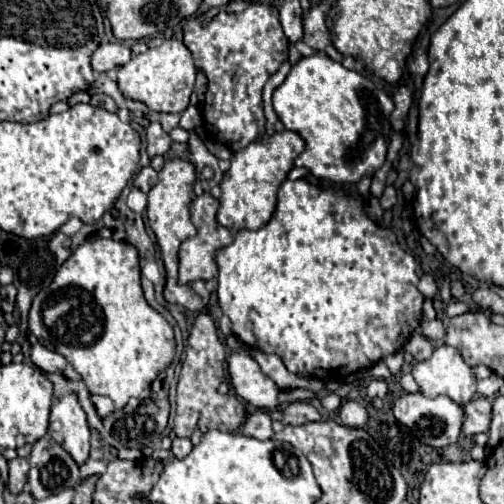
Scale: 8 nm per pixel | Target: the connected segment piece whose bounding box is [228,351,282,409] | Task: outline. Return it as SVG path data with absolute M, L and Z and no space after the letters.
M232 353L228 359L228 371L236 393L258 409L274 409L280 405L280 387L266 377L258 363L248 353Z

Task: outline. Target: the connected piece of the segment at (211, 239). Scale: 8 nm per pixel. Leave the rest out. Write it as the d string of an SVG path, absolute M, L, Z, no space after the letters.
M202 193L190 203L192 223L196 225L198 233L196 233L196 237L182 241L182 247L180 247L180 253L178 253L178 257L180 257L180 285L186 285L186 283L196 281L196 279L202 279L202 281L212 279L218 273L218 267L216 267L216 261L214 261L216 251L234 241L232 233L216 221L216 211L218 211L218 199L214 199L210 193Z

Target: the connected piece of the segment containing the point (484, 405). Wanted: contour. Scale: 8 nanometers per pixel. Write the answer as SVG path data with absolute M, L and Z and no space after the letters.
M486 397L472 399L470 403L462 405L466 419L462 421L462 433L464 435L478 435L486 433L492 419L492 403Z

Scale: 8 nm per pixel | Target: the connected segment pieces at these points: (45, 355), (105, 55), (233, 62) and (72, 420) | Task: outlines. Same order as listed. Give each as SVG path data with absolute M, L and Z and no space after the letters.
M36 343L32 347L32 361L44 373L62 373L66 369L66 365L68 365L68 361L62 355L58 355L56 351L50 351L50 349L42 347L40 343Z
M102 43L92 55L94 71L110 71L130 61L130 49L122 43Z
M252 3L242 13L220 11L206 21L206 15L188 19L184 25L184 45L196 57L196 67L208 79L204 101L204 127L214 139L222 141L230 153L240 151L266 133L262 109L262 87L288 59L288 39L278 21L274 5Z
M66 395L52 403L50 411L50 437L62 445L72 459L82 465L90 451L90 427L76 395Z

